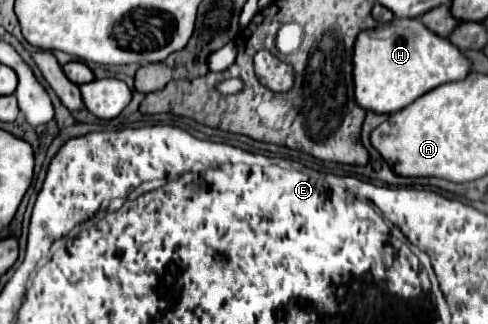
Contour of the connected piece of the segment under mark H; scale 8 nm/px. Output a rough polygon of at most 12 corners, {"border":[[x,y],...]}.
{"border":[[422,19],[362,31],[354,95],[396,113],[472,61]]}

